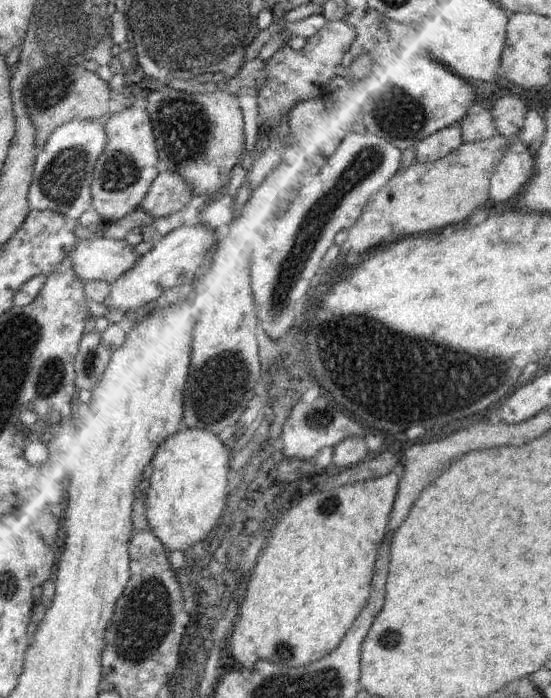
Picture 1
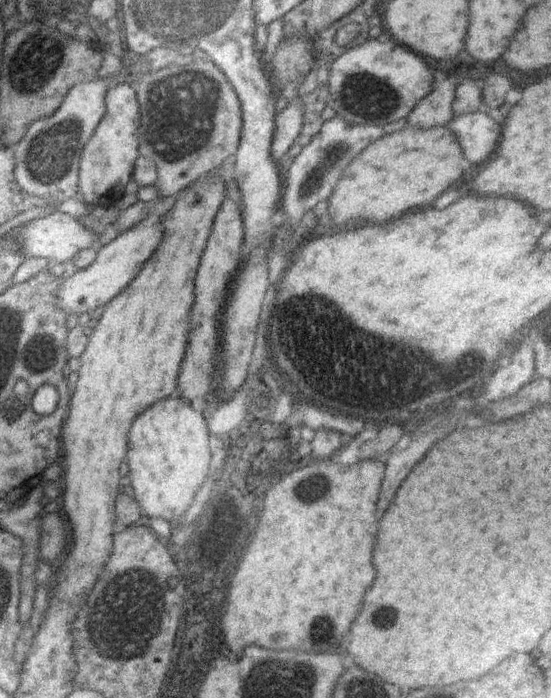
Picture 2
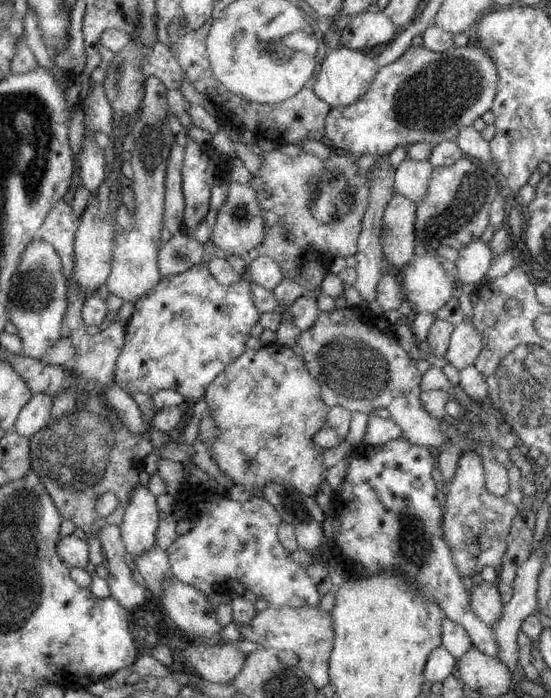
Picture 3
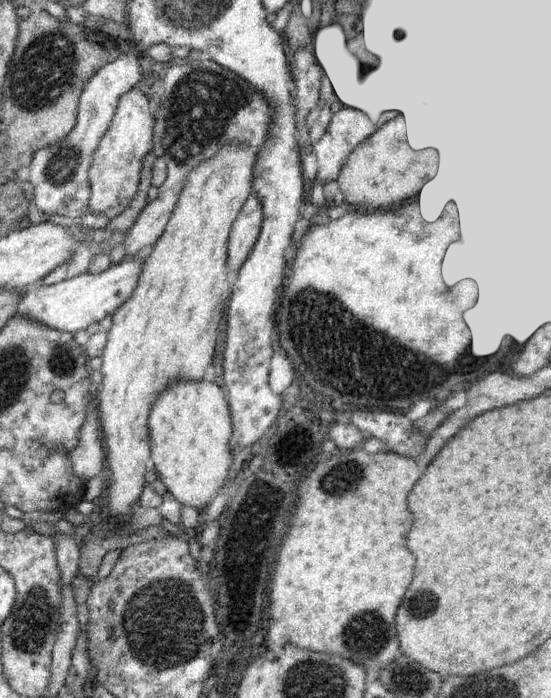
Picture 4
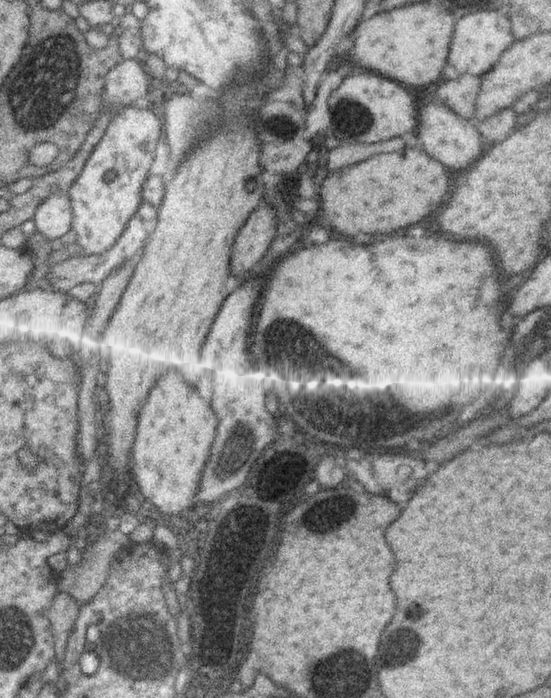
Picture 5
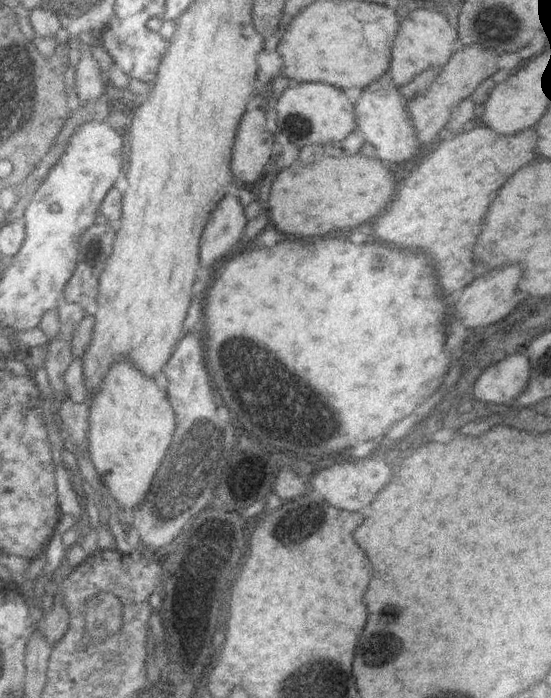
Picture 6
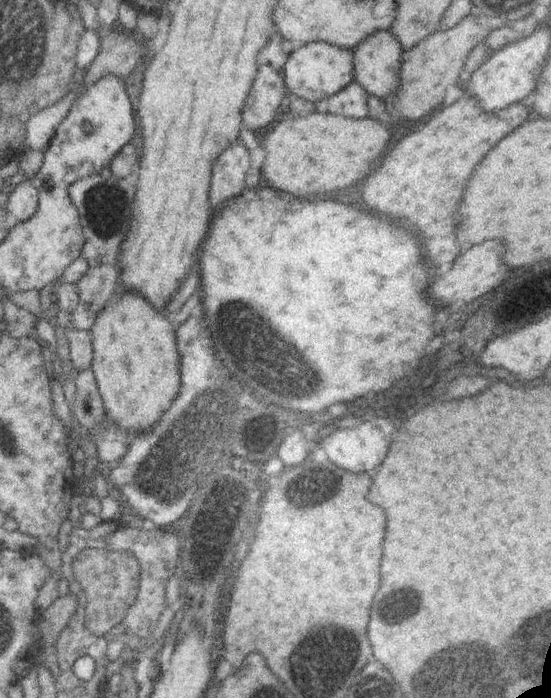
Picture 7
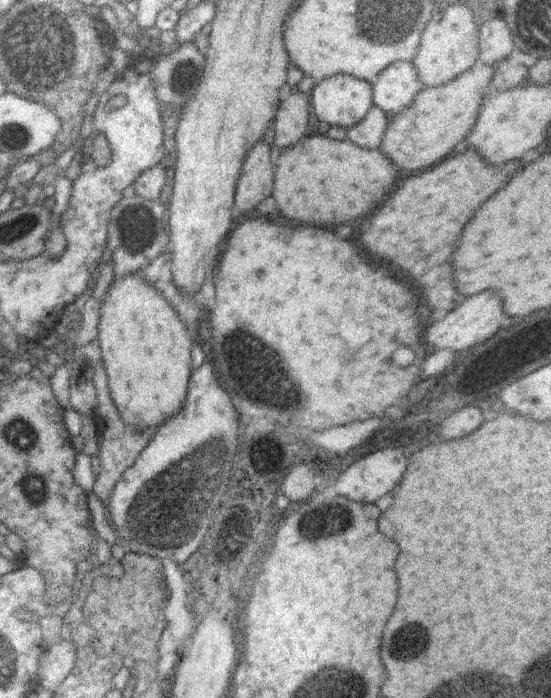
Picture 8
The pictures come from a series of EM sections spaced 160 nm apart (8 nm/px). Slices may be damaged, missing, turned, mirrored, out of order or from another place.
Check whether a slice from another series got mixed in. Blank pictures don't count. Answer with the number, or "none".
3

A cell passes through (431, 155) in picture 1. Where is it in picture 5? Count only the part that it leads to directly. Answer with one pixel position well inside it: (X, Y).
(461, 95)

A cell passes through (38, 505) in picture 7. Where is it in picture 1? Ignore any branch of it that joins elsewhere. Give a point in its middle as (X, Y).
(27, 356)

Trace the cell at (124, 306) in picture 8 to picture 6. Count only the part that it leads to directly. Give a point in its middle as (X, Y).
(131, 422)

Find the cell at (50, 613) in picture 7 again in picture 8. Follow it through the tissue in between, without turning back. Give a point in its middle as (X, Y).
(57, 663)

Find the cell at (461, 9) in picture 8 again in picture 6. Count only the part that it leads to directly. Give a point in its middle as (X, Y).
(427, 40)

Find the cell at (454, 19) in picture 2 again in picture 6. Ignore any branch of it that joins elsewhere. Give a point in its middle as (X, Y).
(346, 43)

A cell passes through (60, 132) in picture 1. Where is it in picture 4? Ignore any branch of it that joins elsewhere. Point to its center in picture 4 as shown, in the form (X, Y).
(59, 173)

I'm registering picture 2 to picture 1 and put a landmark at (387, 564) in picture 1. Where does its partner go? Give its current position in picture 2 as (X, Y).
(373, 546)

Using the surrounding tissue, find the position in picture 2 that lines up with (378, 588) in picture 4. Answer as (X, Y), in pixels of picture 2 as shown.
(342, 599)

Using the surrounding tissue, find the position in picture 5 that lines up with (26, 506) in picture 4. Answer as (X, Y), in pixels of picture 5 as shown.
(9, 515)

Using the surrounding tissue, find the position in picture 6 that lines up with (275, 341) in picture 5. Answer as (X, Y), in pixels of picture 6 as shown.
(244, 350)

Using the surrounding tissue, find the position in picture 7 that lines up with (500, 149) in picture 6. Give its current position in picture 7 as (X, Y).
(515, 110)

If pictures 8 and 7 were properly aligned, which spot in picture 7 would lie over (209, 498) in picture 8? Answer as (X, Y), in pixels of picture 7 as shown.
(192, 470)

